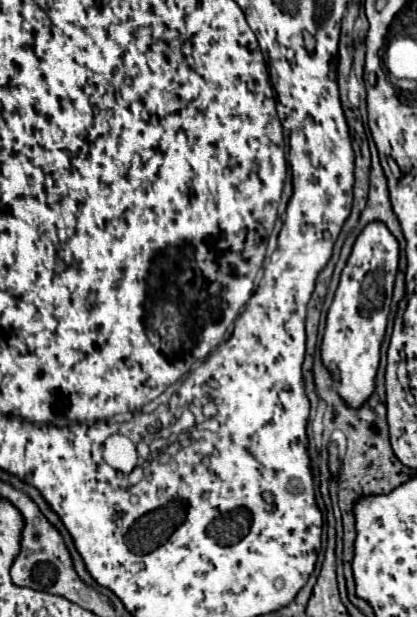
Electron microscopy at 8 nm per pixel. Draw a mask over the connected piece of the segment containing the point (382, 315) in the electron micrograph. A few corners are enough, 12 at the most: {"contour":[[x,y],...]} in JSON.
{"contour":[[382,221],[354,241],[322,361],[350,407],[374,391],[400,245]]}

